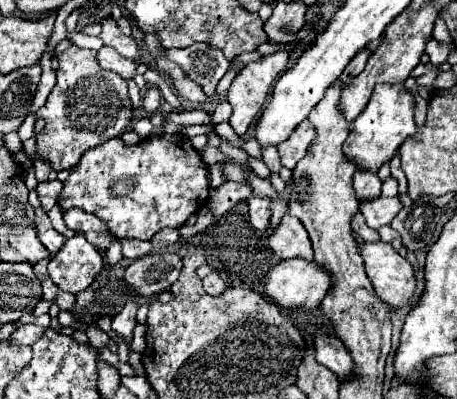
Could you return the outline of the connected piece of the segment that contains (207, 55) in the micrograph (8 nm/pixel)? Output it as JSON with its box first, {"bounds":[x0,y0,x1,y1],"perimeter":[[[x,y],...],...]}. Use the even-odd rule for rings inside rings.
{"bounds":[167,43,229,97],"perimeter":[[[193,43],[185,49],[167,49],[167,59],[175,61],[185,75],[195,81],[207,97],[215,95],[219,79],[227,73],[229,61],[219,49],[213,49],[205,43]]]}

